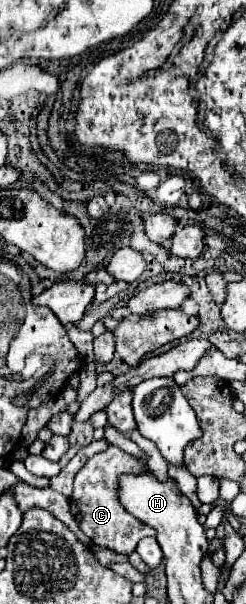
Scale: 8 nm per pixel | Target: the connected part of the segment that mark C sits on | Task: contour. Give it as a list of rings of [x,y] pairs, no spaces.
[[[109,445],[107,451],[91,457],[85,463],[85,467],[77,473],[75,489],[73,489],[73,497],[71,497],[71,511],[75,513],[77,523],[81,525],[83,533],[95,545],[113,549],[123,555],[131,555],[143,537],[155,535],[155,531],[151,527],[147,527],[147,525],[139,523],[135,517],[131,517],[119,501],[119,477],[125,473],[145,473],[145,471],[147,471],[145,463],[123,453],[119,447]]]

